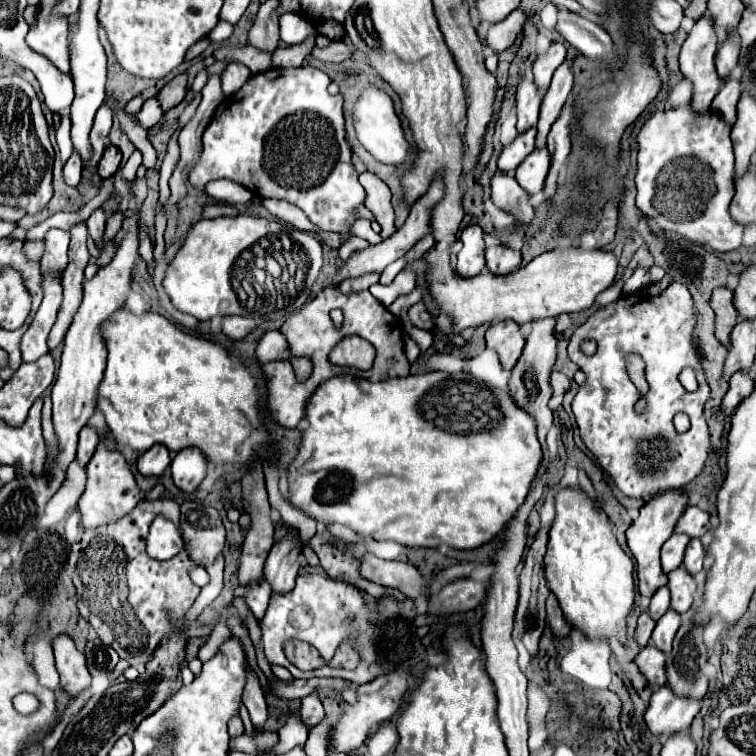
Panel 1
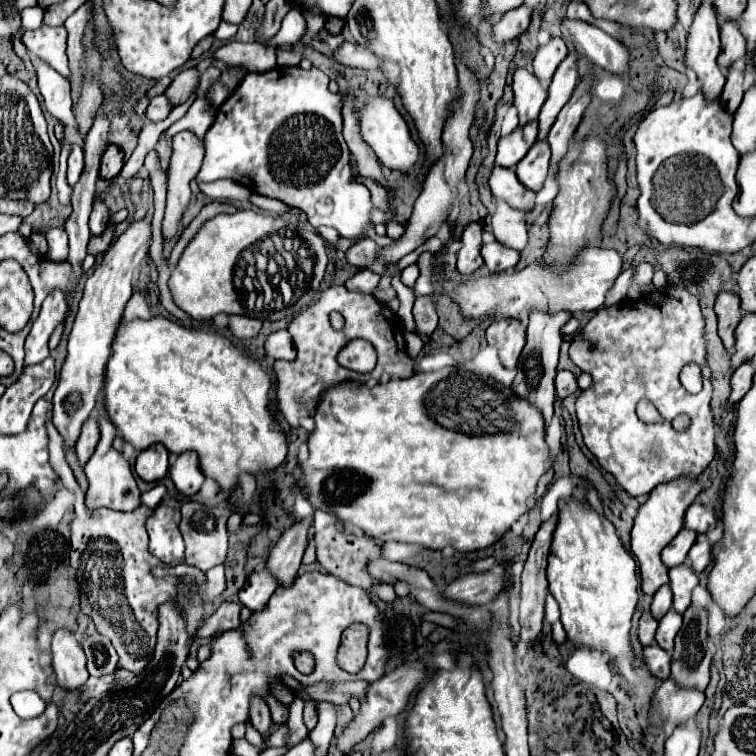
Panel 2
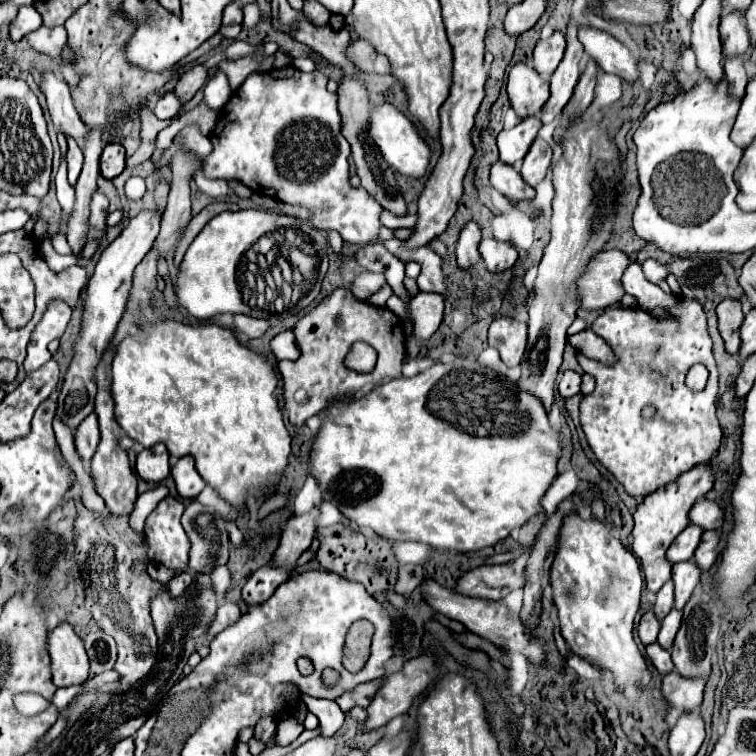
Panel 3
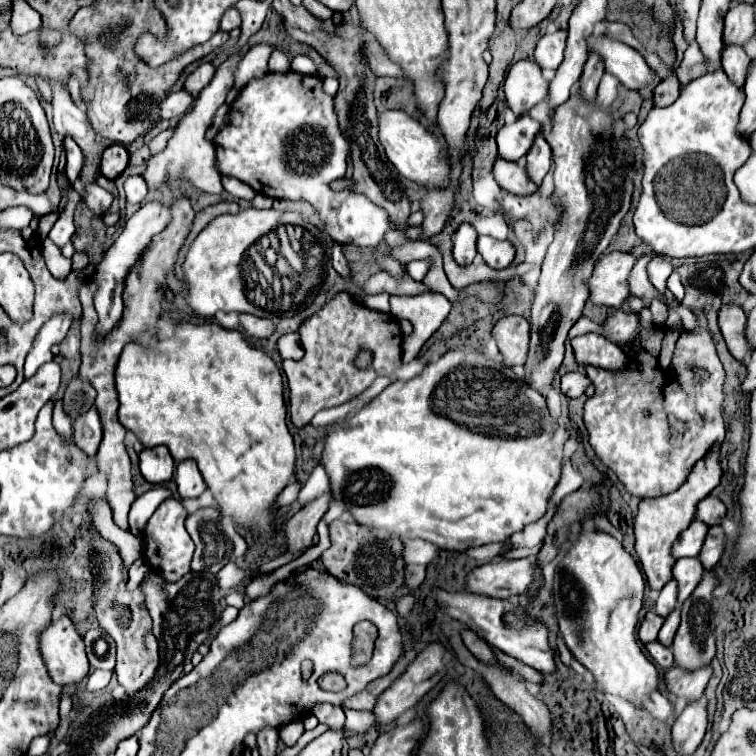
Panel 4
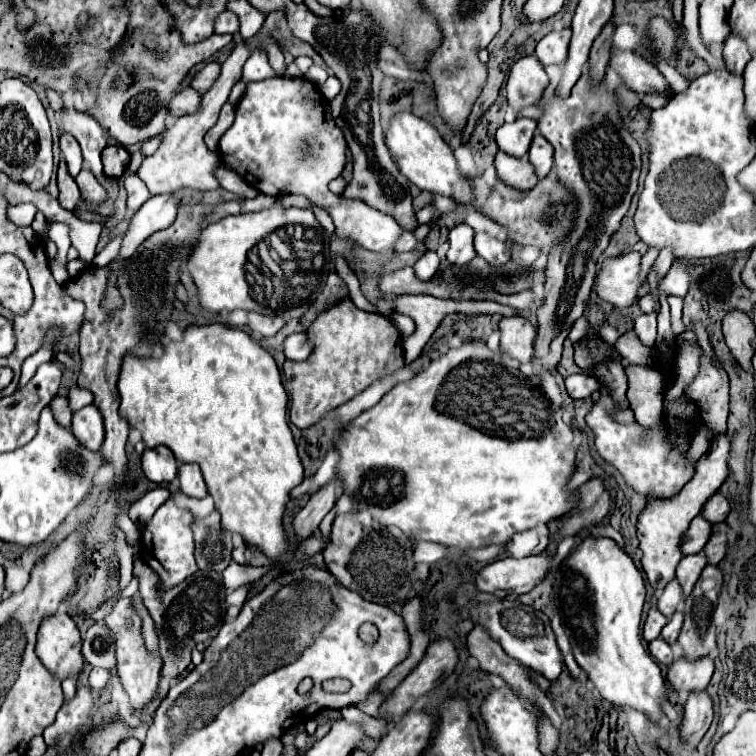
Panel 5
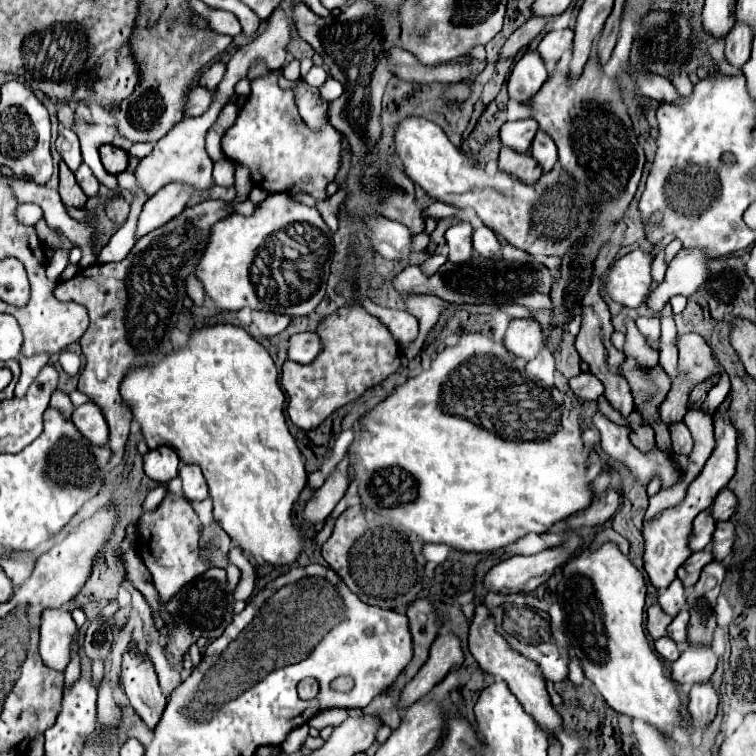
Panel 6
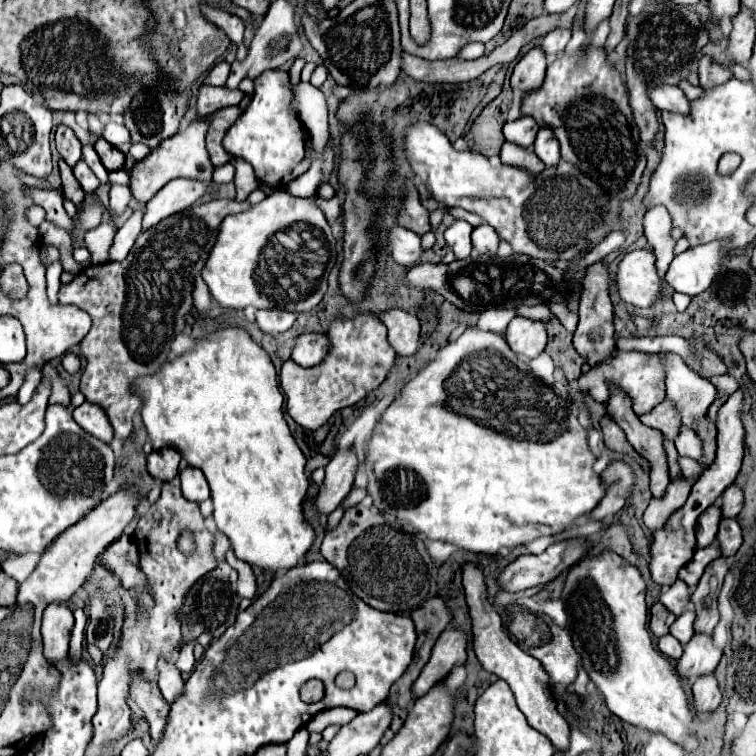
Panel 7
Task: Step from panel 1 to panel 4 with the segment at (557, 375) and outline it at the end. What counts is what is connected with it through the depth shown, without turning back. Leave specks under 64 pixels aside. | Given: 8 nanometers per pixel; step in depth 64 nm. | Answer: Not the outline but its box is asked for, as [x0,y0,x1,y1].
[560,372,590,398]

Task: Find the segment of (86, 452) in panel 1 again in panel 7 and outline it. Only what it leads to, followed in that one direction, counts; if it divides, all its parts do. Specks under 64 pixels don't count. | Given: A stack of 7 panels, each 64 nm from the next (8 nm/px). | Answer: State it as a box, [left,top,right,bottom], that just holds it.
[72,402,112,444]

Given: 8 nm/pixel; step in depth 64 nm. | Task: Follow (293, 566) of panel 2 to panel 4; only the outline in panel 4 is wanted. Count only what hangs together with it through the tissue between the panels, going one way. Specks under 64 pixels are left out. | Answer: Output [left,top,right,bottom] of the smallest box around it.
[286,492,332,554]

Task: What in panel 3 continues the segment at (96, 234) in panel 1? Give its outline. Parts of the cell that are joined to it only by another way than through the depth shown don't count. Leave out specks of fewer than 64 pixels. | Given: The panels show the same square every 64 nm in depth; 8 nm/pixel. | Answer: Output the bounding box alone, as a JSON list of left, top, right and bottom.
[90,190,108,230]

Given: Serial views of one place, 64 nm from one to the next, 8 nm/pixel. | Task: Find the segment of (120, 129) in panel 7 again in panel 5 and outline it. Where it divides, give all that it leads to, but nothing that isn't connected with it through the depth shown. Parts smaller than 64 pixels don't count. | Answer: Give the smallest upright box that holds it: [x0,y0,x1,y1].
[58,106,108,176]

